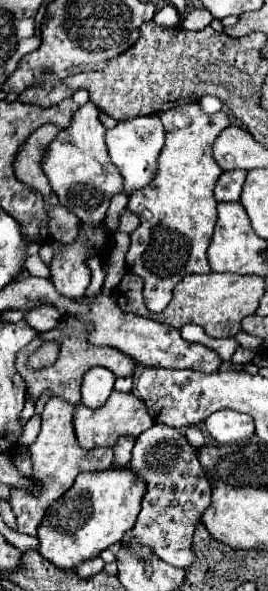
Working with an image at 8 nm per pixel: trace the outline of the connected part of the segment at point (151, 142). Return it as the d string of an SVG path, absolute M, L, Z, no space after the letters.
M151 114L151 116L141 116L141 118L127 120L127 122L119 122L115 128L107 130L105 138L107 138L111 162L119 168L121 176L125 178L127 196L131 196L133 192L149 186L149 182L153 180L153 176L157 172L159 152L163 148L163 140L165 140L163 124L161 124L159 116Z

